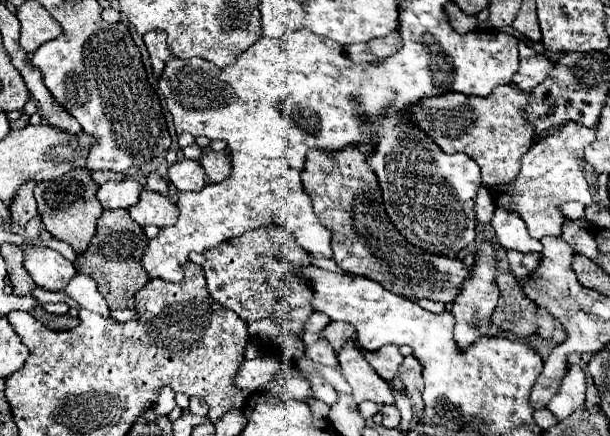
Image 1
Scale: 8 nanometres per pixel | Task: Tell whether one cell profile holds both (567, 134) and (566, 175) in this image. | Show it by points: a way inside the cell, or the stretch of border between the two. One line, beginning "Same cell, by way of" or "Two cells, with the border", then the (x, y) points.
Same cell, by way of (565, 177)

